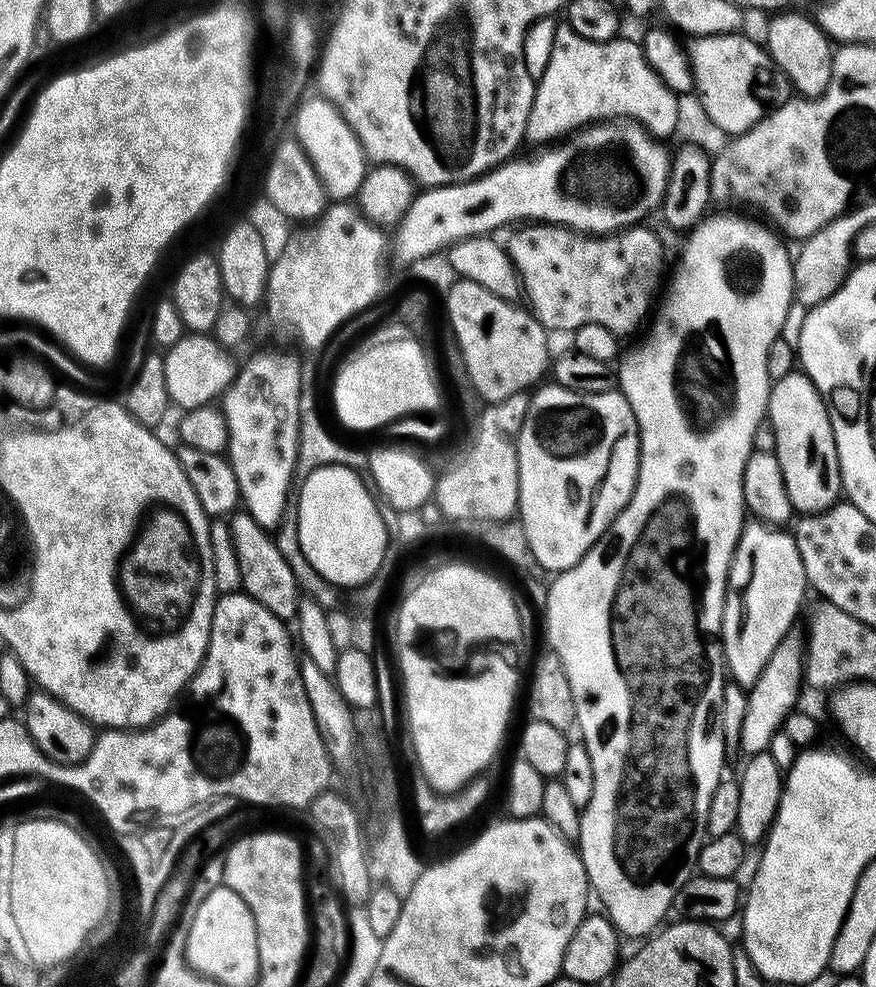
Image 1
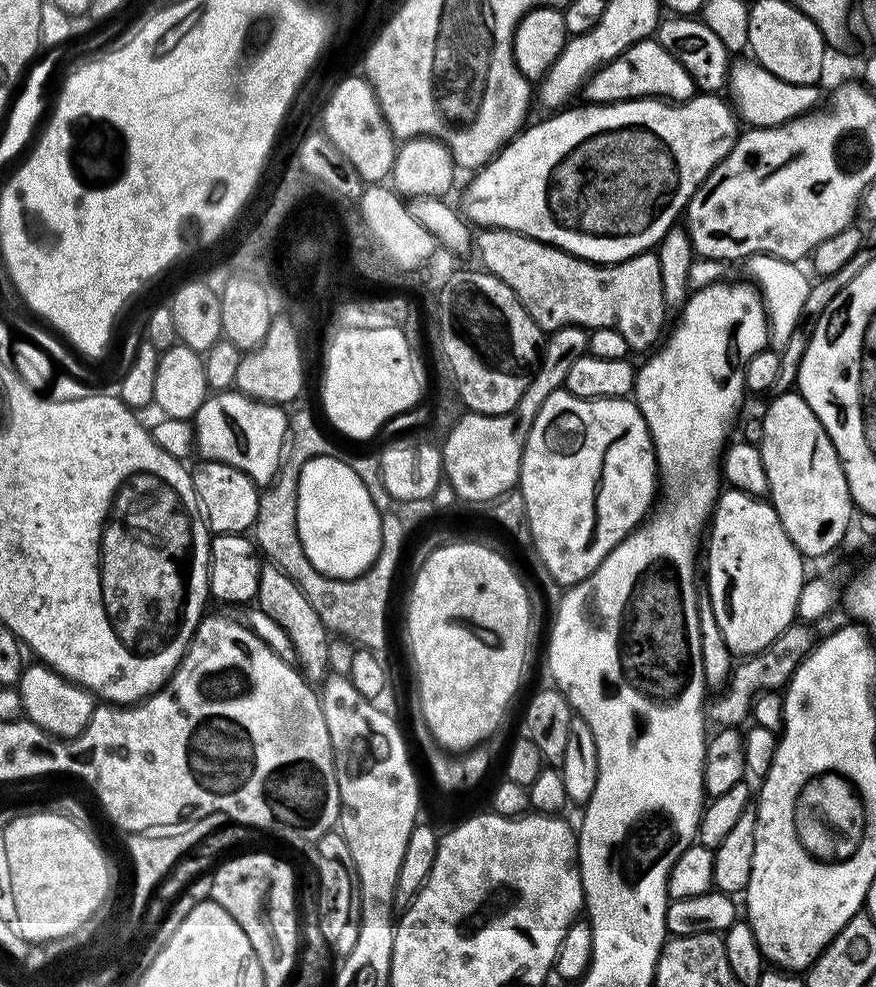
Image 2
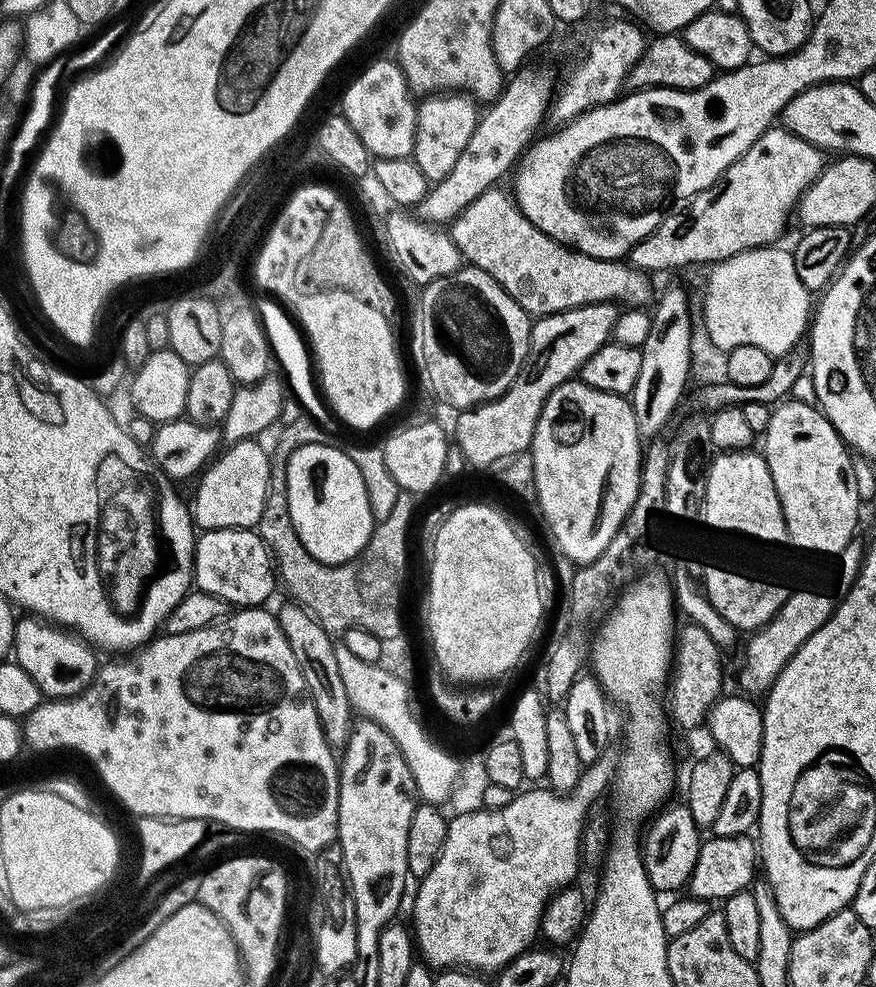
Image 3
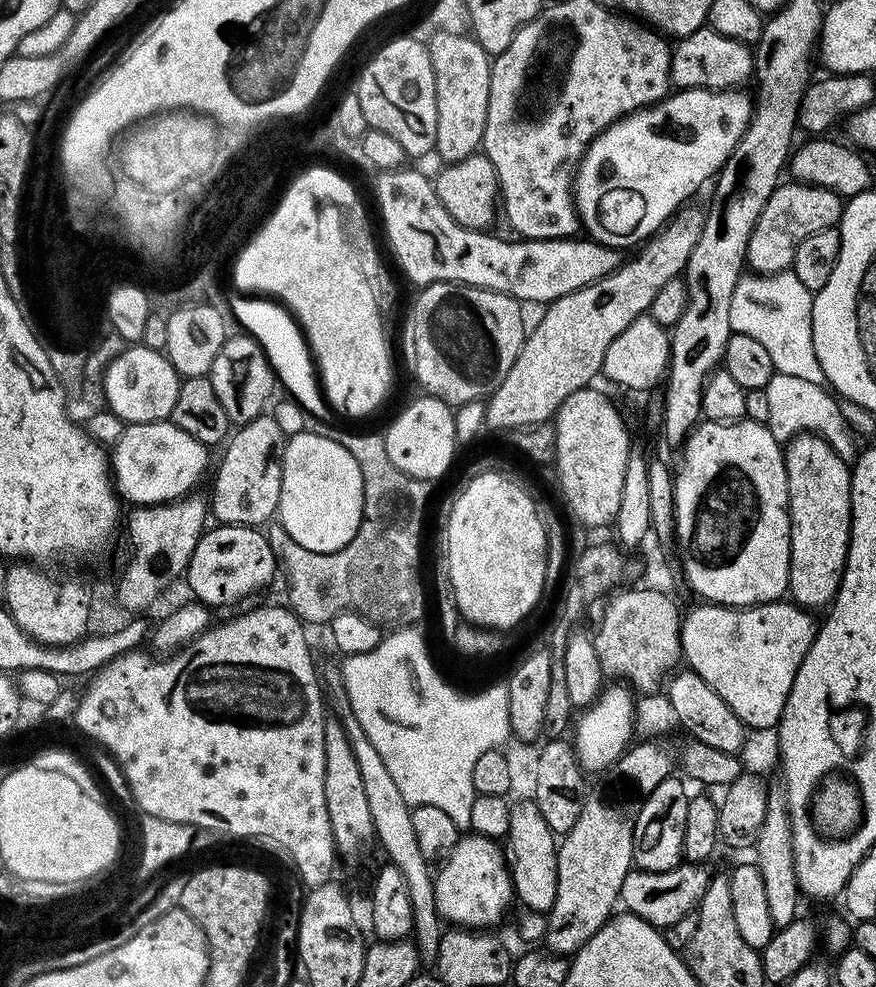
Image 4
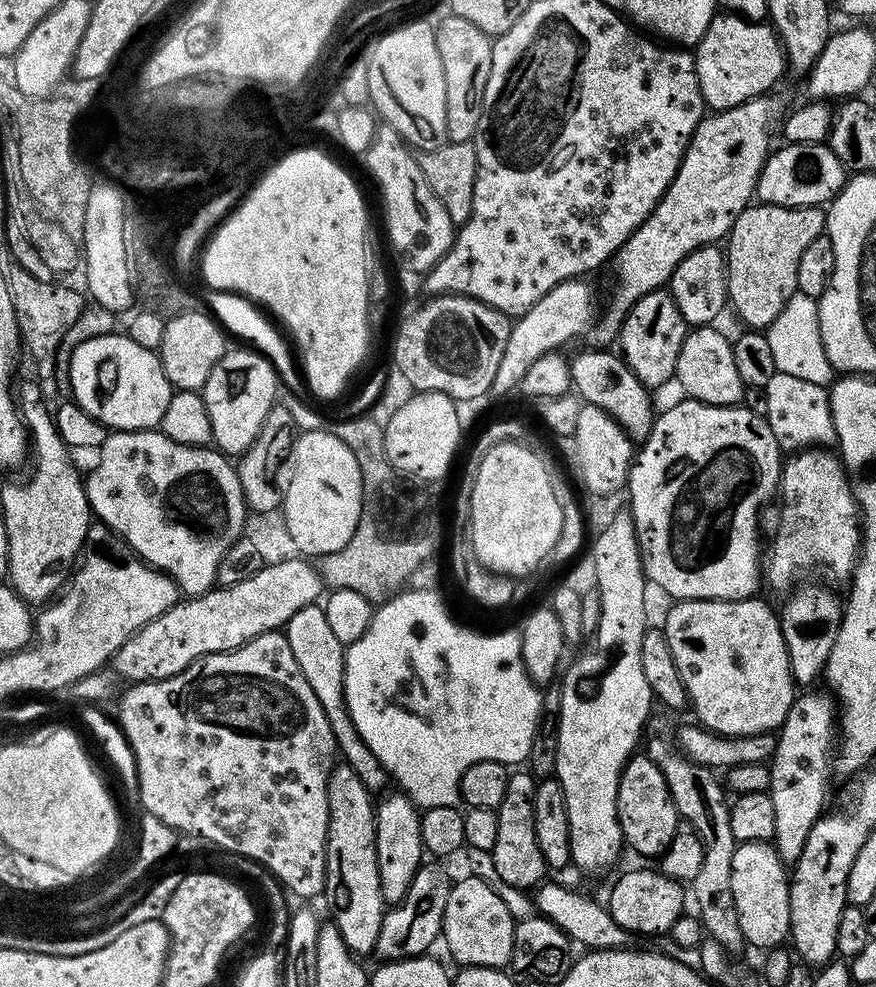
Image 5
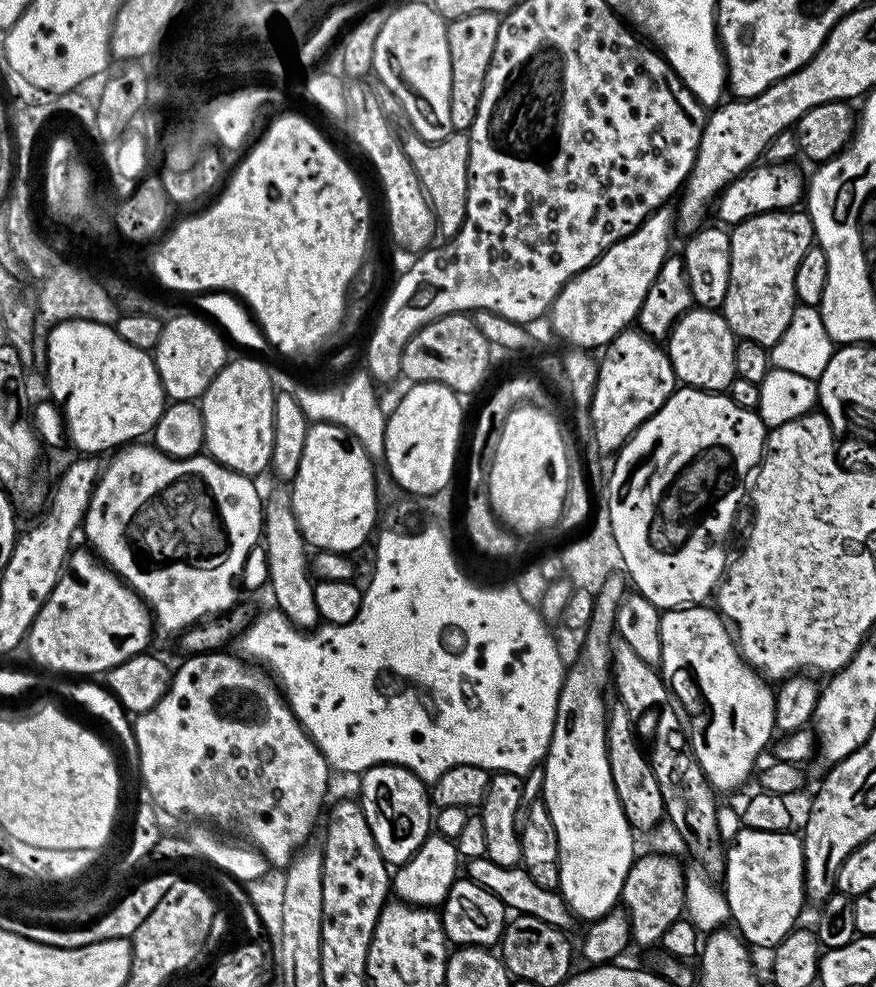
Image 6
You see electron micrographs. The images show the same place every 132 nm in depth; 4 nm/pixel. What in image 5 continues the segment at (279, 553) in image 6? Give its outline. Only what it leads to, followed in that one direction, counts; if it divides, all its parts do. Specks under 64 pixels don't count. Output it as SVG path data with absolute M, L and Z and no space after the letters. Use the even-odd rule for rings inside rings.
M316 602L298 610L288 620L286 635L290 642L290 651L294 653L298 667L302 669L302 675L306 678L306 682L310 682L310 690L314 690L314 698L318 698L322 710L326 710L326 722L330 722L330 730L336 739L336 746L343 763L351 766L370 792L379 793L378 790L382 789L386 782L388 783L387 772L381 766L376 755L371 752L370 746L366 746L366 742L362 742L354 722L351 721L350 710L347 709L344 697L343 678L346 645L338 642L338 638L333 634L326 619L323 607Z

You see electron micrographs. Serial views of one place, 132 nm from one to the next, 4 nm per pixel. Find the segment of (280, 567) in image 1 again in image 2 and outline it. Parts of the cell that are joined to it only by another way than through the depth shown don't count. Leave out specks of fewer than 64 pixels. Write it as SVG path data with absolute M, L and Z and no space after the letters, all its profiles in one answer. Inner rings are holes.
M265 563L260 570L255 603L263 612L270 614L270 618L274 618L274 622L278 622L278 626L282 626L286 634L290 634L290 642L296 654L295 663L304 679L313 686L322 685L330 673L328 667L328 659L332 656L331 650L328 649L330 633L325 628L322 618L318 618L318 610L310 606L306 594L302 594L299 586L281 568Z

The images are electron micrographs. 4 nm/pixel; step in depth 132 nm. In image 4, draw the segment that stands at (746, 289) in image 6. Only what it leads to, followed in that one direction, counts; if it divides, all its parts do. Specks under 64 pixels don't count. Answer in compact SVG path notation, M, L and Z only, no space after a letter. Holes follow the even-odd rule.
M799 182L777 184L754 226L754 234L750 234L747 267L761 276L789 271L798 242L802 242L802 238L818 230L837 227L841 211L841 196L831 192L829 188Z

